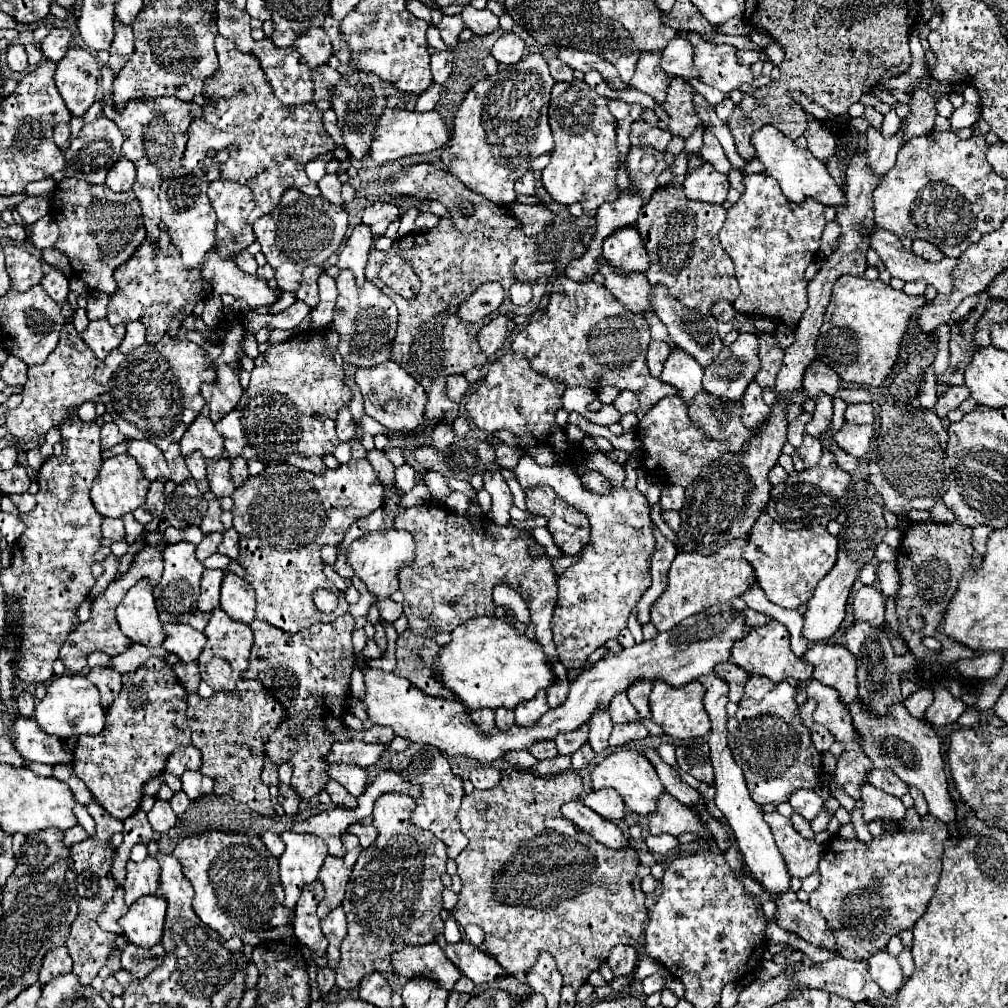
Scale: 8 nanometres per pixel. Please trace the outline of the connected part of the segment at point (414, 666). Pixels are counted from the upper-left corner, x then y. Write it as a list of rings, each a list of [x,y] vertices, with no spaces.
[[[406,628],[396,640],[394,674],[410,680],[418,690],[426,692],[428,696],[454,700],[456,696],[448,688],[442,688],[440,680],[434,678],[434,662],[438,660],[438,652],[442,652],[440,644]]]

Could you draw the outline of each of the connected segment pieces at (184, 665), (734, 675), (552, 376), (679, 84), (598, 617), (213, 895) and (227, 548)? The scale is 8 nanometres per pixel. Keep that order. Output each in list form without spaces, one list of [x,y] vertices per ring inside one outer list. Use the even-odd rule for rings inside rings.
[[[180,662],[176,666],[172,666],[174,674],[180,678],[180,682],[186,686],[188,692],[194,692],[198,688],[200,682],[200,670],[198,670],[198,662]]]
[[[728,660],[728,662],[722,662],[722,664],[716,666],[716,674],[722,676],[730,684],[730,696],[728,698],[730,698],[730,702],[738,704],[744,696],[744,686],[746,686],[746,680],[748,680],[748,672],[734,666],[732,660]]]
[[[560,274],[554,278],[550,300],[546,310],[538,320],[528,322],[522,326],[516,336],[512,336],[512,352],[526,356],[530,366],[534,366],[534,372],[546,376],[548,380],[562,380],[566,386],[584,386],[592,390],[600,390],[604,386],[616,386],[620,390],[632,390],[636,398],[640,400],[640,410],[648,412],[658,400],[664,396],[678,394],[670,384],[662,384],[658,378],[650,376],[646,368],[646,348],[650,344],[650,328],[648,322],[640,316],[630,312],[620,300],[612,296],[610,290],[606,290],[602,284],[596,284],[592,280],[574,282],[568,276]]]
[[[682,78],[670,80],[668,98],[662,104],[662,110],[670,114],[668,130],[674,136],[688,138],[694,132],[694,128],[700,124],[700,118],[694,112],[694,104],[692,104],[692,92],[694,88],[686,84]]]
[[[530,456],[520,458],[516,478],[524,492],[536,486],[550,486],[562,500],[588,516],[594,538],[610,536],[610,540],[592,540],[580,554],[580,560],[558,578],[558,606],[552,616],[558,660],[568,670],[580,668],[596,648],[626,628],[634,602],[638,602],[650,586],[650,556],[654,550],[650,506],[638,490],[612,488],[610,494],[596,494],[582,484],[574,468],[564,464],[540,466],[536,460],[530,460]]]
[[[206,832],[182,838],[172,852],[182,864],[184,876],[194,886],[196,916],[216,930],[222,938],[242,936],[248,930],[270,930],[294,918],[294,912],[282,906],[284,892],[278,878],[278,860],[270,854],[256,834]],[[270,904],[270,910],[264,910]]]
[[[234,528],[224,532],[224,540],[218,546],[220,554],[226,554],[228,558],[236,558],[240,554],[240,546],[238,546],[238,532]]]

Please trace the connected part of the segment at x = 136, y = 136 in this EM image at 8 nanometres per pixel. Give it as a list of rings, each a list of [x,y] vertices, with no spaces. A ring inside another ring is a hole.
[[[156,98],[156,100],[132,100],[124,108],[124,112],[116,112],[112,108],[112,100],[104,104],[102,114],[110,118],[124,134],[122,144],[122,156],[132,160],[136,166],[136,182],[134,182],[134,194],[142,204],[142,216],[146,224],[146,234],[156,244],[160,234],[160,206],[156,202],[160,184],[170,176],[174,168],[180,166],[186,146],[186,130],[192,124],[192,120],[202,118],[202,106],[196,102],[182,102],[176,98]],[[154,108],[166,108],[166,112],[154,112]]]

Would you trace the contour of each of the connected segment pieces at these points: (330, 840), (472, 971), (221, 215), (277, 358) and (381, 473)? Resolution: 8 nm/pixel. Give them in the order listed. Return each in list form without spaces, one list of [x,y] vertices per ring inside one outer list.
[[[330,808],[322,814],[316,814],[304,822],[296,822],[292,826],[292,832],[298,834],[314,834],[320,836],[326,846],[328,846],[328,854],[330,856],[344,856],[344,846],[340,842],[340,834],[346,832],[346,828],[354,822],[360,822],[358,816],[354,816],[354,810],[348,808]]]
[[[460,940],[456,944],[446,944],[444,954],[474,984],[484,984],[484,982],[494,980],[500,974],[506,974],[502,966],[490,954],[484,954],[470,942]]]
[[[214,180],[210,182],[208,188],[208,198],[210,204],[214,208],[214,212],[218,214],[218,224],[216,224],[216,250],[220,254],[220,258],[230,258],[236,252],[246,250],[252,242],[256,242],[254,230],[248,224],[248,214],[254,208],[254,198],[248,186],[242,186],[238,182],[228,182],[228,180]]]
[[[320,328],[292,336],[286,342],[272,344],[266,352],[266,364],[252,370],[252,380],[234,412],[226,414],[216,430],[224,436],[228,458],[260,460],[264,466],[292,464],[312,474],[326,472],[324,456],[340,444],[334,418],[342,406],[348,406],[352,392],[342,382],[344,360],[338,354],[340,336]]]
[[[372,450],[372,452],[368,452],[366,460],[374,466],[374,472],[376,472],[376,476],[380,478],[380,482],[384,486],[392,486],[394,484],[396,466],[388,460],[388,456],[384,454],[384,450]]]

